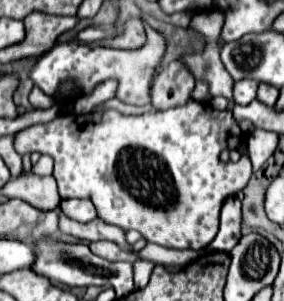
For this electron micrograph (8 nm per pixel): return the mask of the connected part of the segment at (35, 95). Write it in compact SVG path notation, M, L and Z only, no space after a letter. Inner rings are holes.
M34 86L32 88L32 92L30 92L30 104L32 104L32 108L50 108L52 104L54 104L54 100L50 98L50 96L46 96L38 86Z

